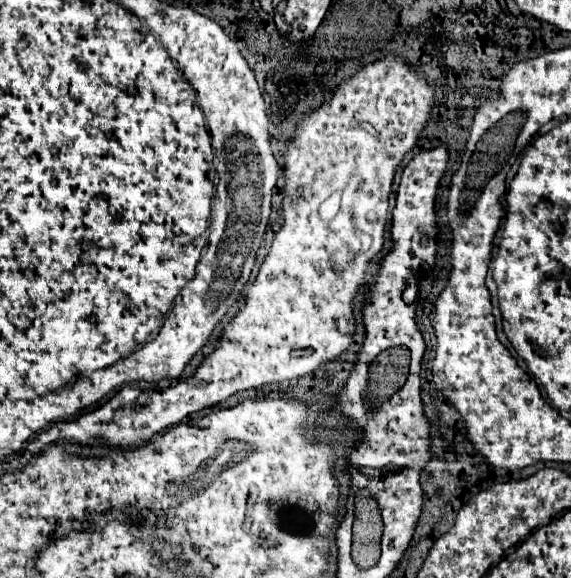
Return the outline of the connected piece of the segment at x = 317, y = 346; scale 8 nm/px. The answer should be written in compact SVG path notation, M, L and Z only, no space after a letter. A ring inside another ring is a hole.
M385 58L385 60L379 60L375 64L369 64L367 68L363 68L357 76L349 78L343 82L343 86L337 88L337 92L317 110L309 112L301 124L297 124L297 138L291 140L289 144L283 141L275 141L270 137L271 151L274 158L280 167L280 175L276 182L274 191L279 191L279 187L284 187L285 176L287 176L287 198L285 198L285 222L281 226L281 230L275 234L265 233L261 240L259 250L257 250L256 258L257 262L261 264L261 270L259 270L259 276L255 280L253 286L249 286L247 290L247 302L243 306L243 310L233 318L231 324L225 326L223 334L221 334L221 342L217 344L217 348L213 350L213 354L205 356L201 368L197 368L195 376L193 378L187 378L187 380L179 380L177 384L169 386L167 390L163 390L161 394L155 394L149 392L145 394L145 402L143 406L139 404L139 398L143 396L141 390L137 388L123 388L115 398L117 400L111 400L107 402L105 406L99 406L93 411L84 412L81 416L75 418L75 420L67 420L67 422L59 422L55 424L53 428L47 428L43 430L29 446L27 446L27 452L29 454L35 454L39 452L43 446L47 444L63 444L65 440L71 440L71 442L77 442L77 444L91 444L95 438L105 438L111 446L131 446L131 444L141 444L145 440L149 440L153 434L165 430L165 428L171 428L175 424L179 424L187 414L191 412L197 412L197 410L203 410L203 408L209 408L225 398L229 398L231 394L235 392L243 392L243 390L249 390L249 388L257 388L257 386L263 386L263 384L269 384L269 382L283 382L283 380L293 380L293 378L299 378L299 376L305 376L305 374L311 374L315 368L319 368L321 364L325 362L331 362L335 360L339 354L343 354L349 344L353 342L351 334L343 334L339 332L339 326L337 326L337 320L341 316L351 316L351 308L353 308L353 300L355 296L359 296L359 290L363 288L363 280L365 280L365 268L371 260L377 258L377 254L381 252L383 248L383 242L385 242L385 222L387 222L387 202L389 202L389 194L391 194L391 184L393 184L393 176L395 176L395 170L399 166L399 162L403 160L403 156L415 146L421 130L425 128L427 124L427 118L429 118L429 110L433 108L433 88L425 82L425 76L415 72L411 66L407 66L401 58ZM119 410L125 410L125 416L119 416Z

